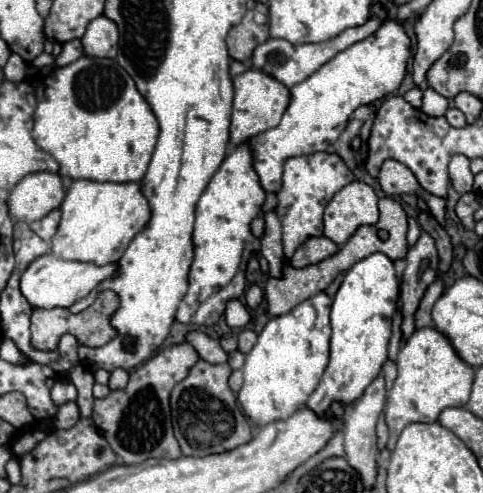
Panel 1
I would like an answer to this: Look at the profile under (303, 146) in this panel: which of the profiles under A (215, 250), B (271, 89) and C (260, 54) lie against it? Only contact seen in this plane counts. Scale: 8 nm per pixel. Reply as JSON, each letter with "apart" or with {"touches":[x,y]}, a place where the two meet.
{"A":{"touches":[254,169]},"B":{"touches":[278,121]},"C":{"touches":[339,52]}}

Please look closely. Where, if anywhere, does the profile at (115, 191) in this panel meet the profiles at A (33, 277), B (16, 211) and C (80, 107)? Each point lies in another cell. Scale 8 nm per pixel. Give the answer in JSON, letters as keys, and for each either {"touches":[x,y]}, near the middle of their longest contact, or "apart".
{"A":{"touches":[81,261]},"B":{"touches":[63,199]},"C":{"touches":[107,181]}}

